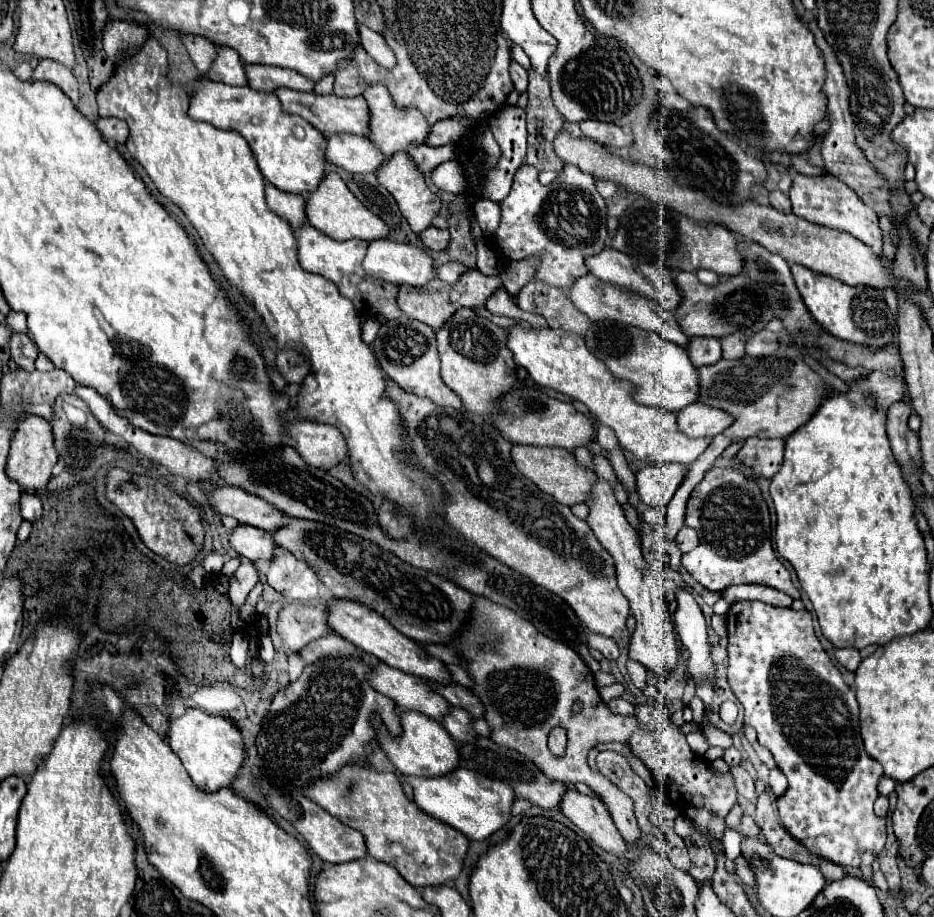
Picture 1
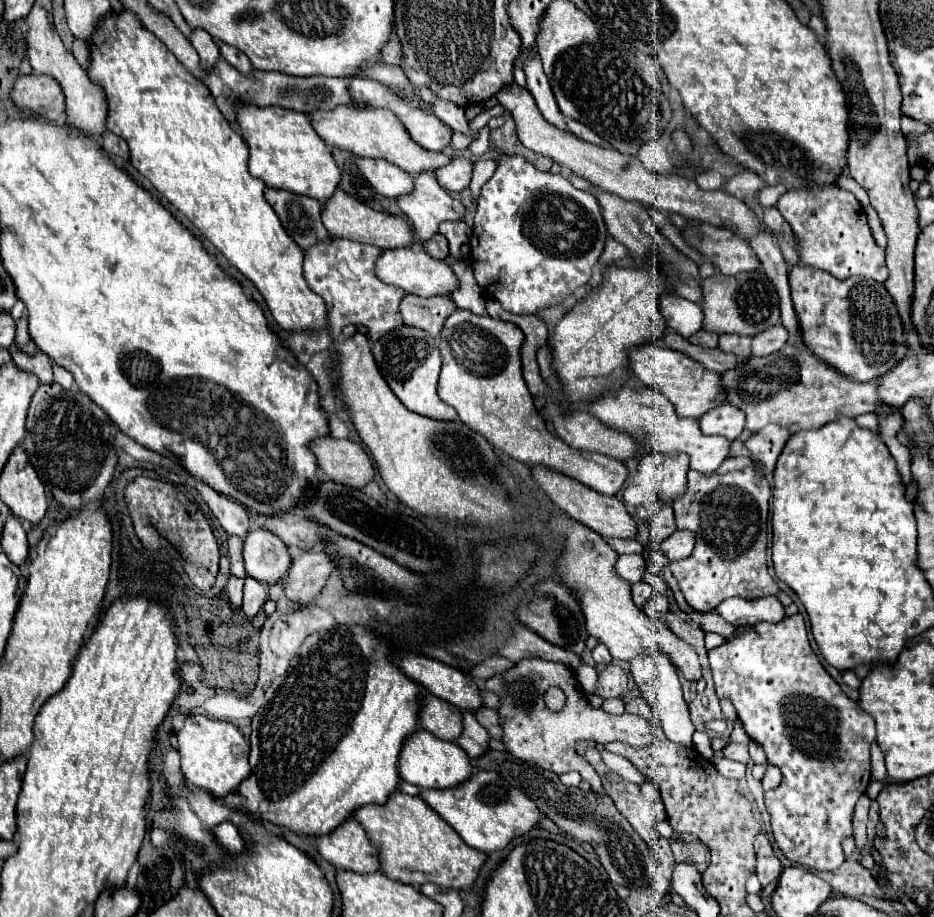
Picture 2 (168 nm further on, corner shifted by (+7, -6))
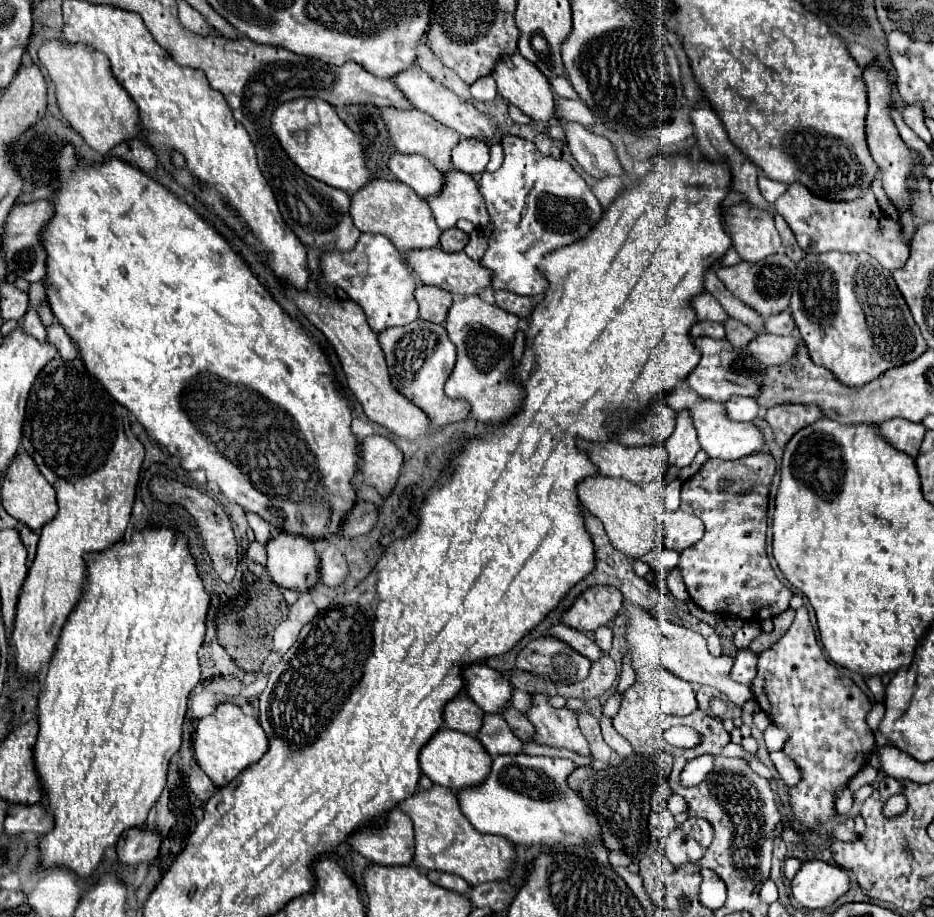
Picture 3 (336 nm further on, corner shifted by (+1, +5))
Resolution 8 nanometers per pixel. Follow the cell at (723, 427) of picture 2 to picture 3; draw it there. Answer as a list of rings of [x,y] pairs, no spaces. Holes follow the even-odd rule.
[[[732,396],[726,404],[726,414],[734,422],[752,422],[758,414],[756,400],[754,398],[744,398],[744,396]]]

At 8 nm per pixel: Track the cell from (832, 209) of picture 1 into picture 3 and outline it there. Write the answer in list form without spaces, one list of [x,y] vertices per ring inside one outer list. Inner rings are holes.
[[[794,182],[776,200],[776,210],[784,216],[804,252],[866,252],[888,270],[904,268],[908,260],[908,244],[900,236],[900,224],[878,208],[870,190],[864,190],[864,194],[856,200],[834,202],[814,196],[804,184]]]

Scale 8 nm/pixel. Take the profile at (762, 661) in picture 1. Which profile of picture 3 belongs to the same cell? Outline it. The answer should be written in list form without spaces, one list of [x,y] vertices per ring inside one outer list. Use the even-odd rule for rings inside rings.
[[[804,606],[796,610],[796,618],[790,630],[782,634],[776,644],[756,656],[758,672],[752,682],[752,694],[760,710],[768,716],[768,720],[788,732],[784,752],[796,762],[802,774],[796,786],[786,786],[792,814],[810,830],[810,834],[818,834],[820,826],[832,824],[836,820],[836,792],[848,788],[850,780],[868,764],[868,758],[874,752],[874,732],[866,724],[866,716],[872,710],[872,702],[848,676],[838,672],[824,656],[822,648],[818,646],[814,628],[808,620],[808,610]]]

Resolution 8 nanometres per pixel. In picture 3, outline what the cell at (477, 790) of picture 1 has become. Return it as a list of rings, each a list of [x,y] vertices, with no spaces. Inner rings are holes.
[[[528,754],[496,756],[492,760],[490,774],[486,776],[484,782],[456,792],[460,810],[478,832],[504,836],[512,844],[548,844],[550,846],[558,842],[558,844],[584,846],[584,838],[588,836],[594,836],[600,840],[600,826],[596,824],[596,818],[588,812],[584,800],[576,792],[572,792],[566,784],[566,778],[574,768],[576,764],[572,760],[562,760],[562,758],[528,756]]]

